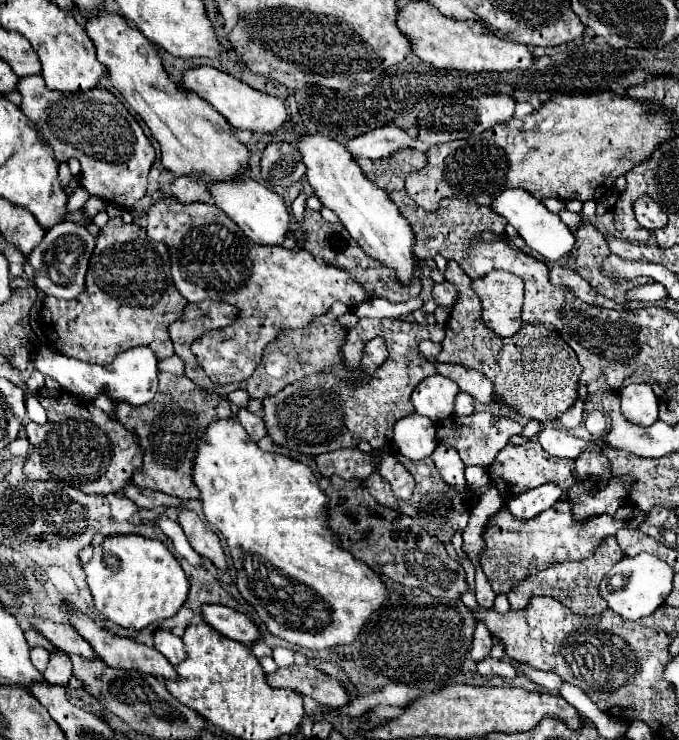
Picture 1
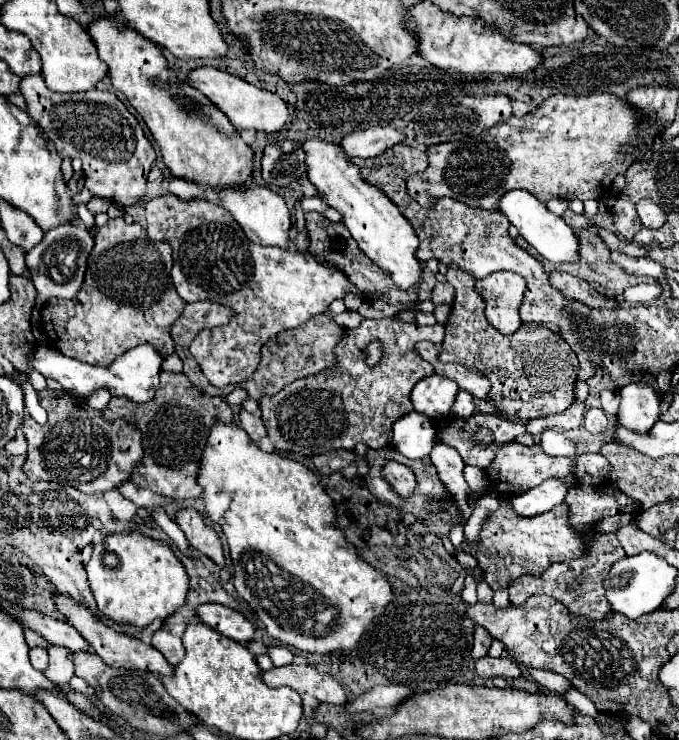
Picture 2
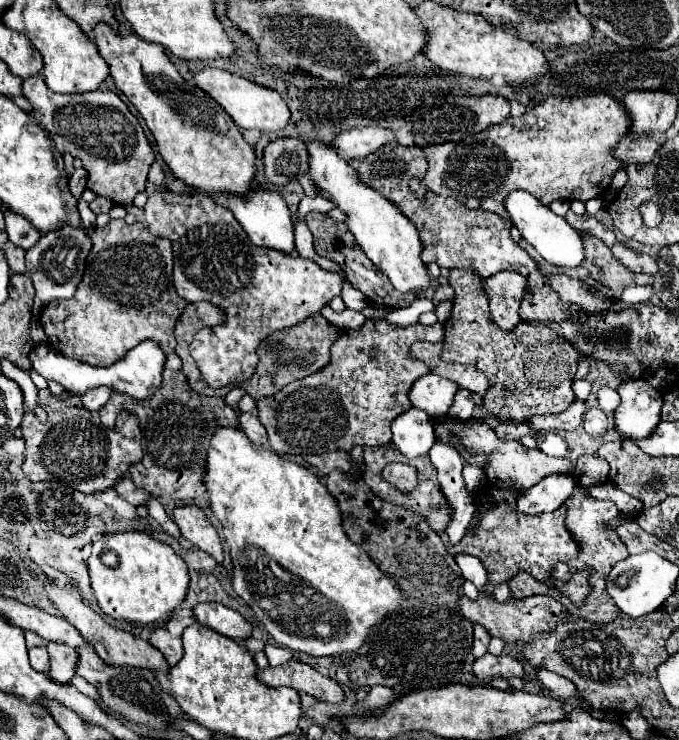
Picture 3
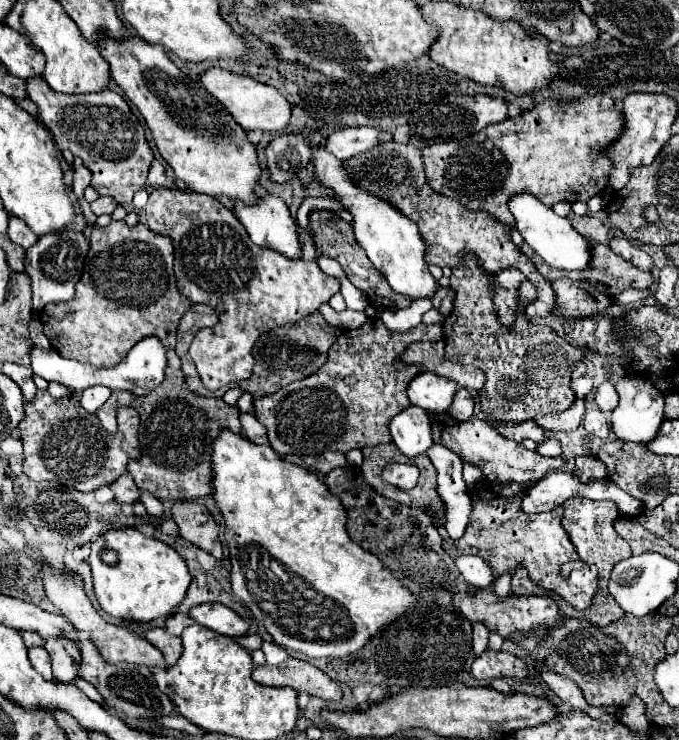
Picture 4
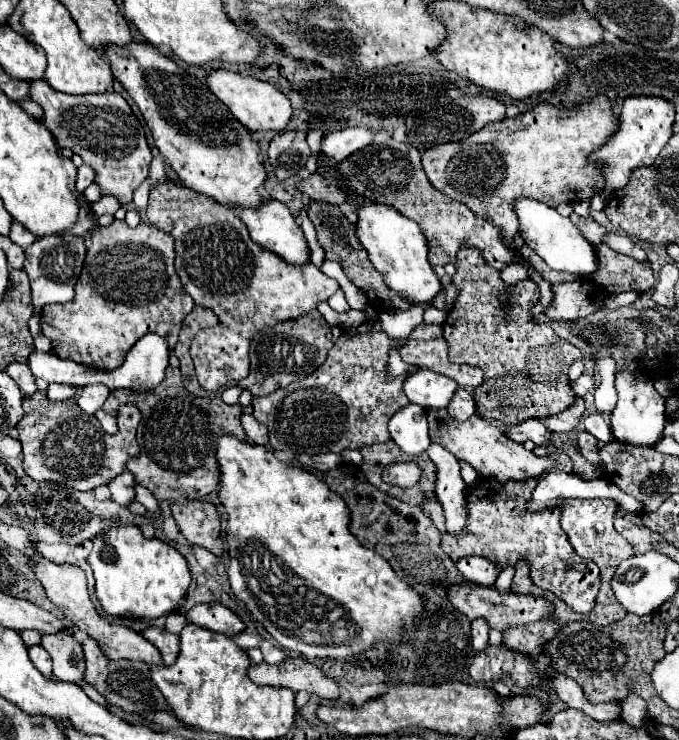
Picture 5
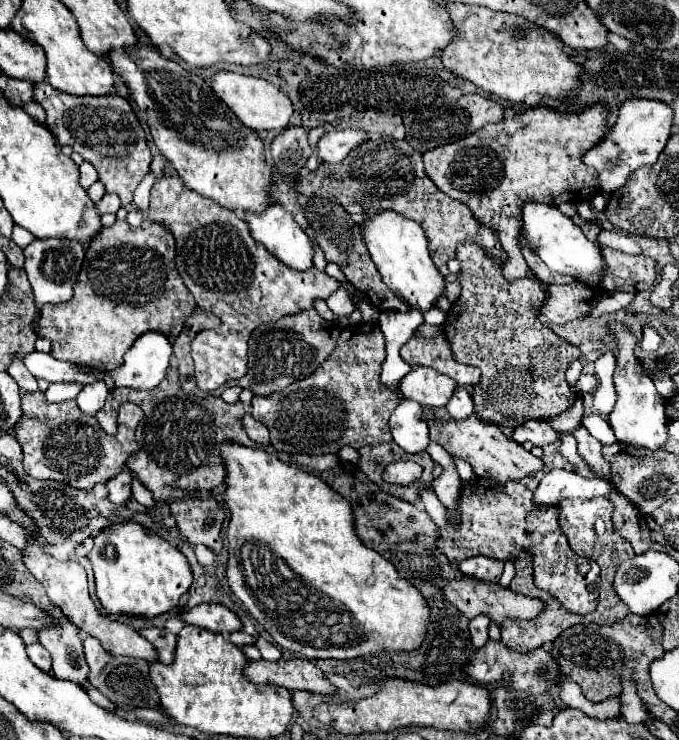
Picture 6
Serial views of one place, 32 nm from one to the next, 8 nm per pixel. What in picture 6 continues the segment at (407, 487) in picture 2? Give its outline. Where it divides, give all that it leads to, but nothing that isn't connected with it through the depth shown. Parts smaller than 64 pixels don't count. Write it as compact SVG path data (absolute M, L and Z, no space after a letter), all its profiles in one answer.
M396 462L394 466L386 468L386 482L390 484L400 484L408 486L416 482L422 474L422 468L418 464L408 464L408 462Z

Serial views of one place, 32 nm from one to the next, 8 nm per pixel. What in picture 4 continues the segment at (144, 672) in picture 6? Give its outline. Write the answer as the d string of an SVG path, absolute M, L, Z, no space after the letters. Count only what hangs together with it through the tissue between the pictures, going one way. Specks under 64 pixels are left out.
M90 640L80 642L80 654L82 654L82 664L80 664L80 678L88 680L90 684L96 686L96 690L102 694L104 704L108 708L114 708L128 718L138 718L138 720L150 720L156 722L162 716L178 716L178 710L174 702L160 692L158 684L152 678L150 668L144 666L134 666L134 664L108 664L100 652L96 652L96 646Z

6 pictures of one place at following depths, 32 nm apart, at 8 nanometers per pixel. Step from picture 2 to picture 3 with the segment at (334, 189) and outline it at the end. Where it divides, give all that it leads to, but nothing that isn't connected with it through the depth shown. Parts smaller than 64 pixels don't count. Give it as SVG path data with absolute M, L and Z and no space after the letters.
M306 142L308 150L308 166L310 178L318 190L326 192L328 198L346 214L348 230L354 234L358 246L366 252L366 256L390 278L392 286L400 292L420 292L430 286L428 272L424 262L420 260L422 244L416 232L416 226L380 192L360 182L358 172L340 156L330 144L322 142Z

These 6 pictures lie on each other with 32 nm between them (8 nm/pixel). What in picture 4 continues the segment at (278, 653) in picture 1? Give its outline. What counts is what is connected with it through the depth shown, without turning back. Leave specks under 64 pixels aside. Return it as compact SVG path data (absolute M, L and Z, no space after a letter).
M264 642L262 652L266 654L266 662L268 662L270 666L278 666L278 664L282 664L282 662L286 662L286 660L290 658L288 650L284 650L284 648L280 648L280 646L272 644L272 642Z

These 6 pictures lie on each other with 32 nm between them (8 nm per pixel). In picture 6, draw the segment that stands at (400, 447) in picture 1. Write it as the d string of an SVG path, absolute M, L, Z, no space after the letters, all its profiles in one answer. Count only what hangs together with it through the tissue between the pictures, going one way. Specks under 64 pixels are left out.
M402 400L390 416L390 432L394 442L408 454L418 454L430 444L428 424L422 416L422 406L412 400Z

